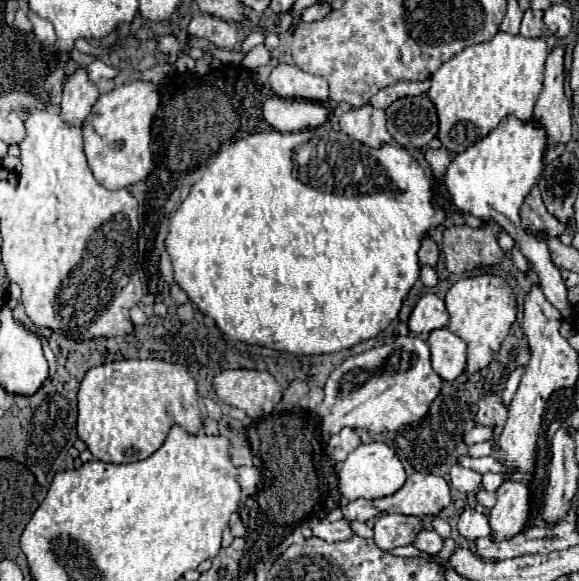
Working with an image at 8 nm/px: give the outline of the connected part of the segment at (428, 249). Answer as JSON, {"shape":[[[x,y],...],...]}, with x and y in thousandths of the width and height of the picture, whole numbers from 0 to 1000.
{"shape":[[[734,408],[731,422],[724,429],[724,453],[741,456],[741,460],[751,463],[755,449],[758,449],[758,429],[755,429],[755,422],[751,422],[751,415],[744,408]]]}

